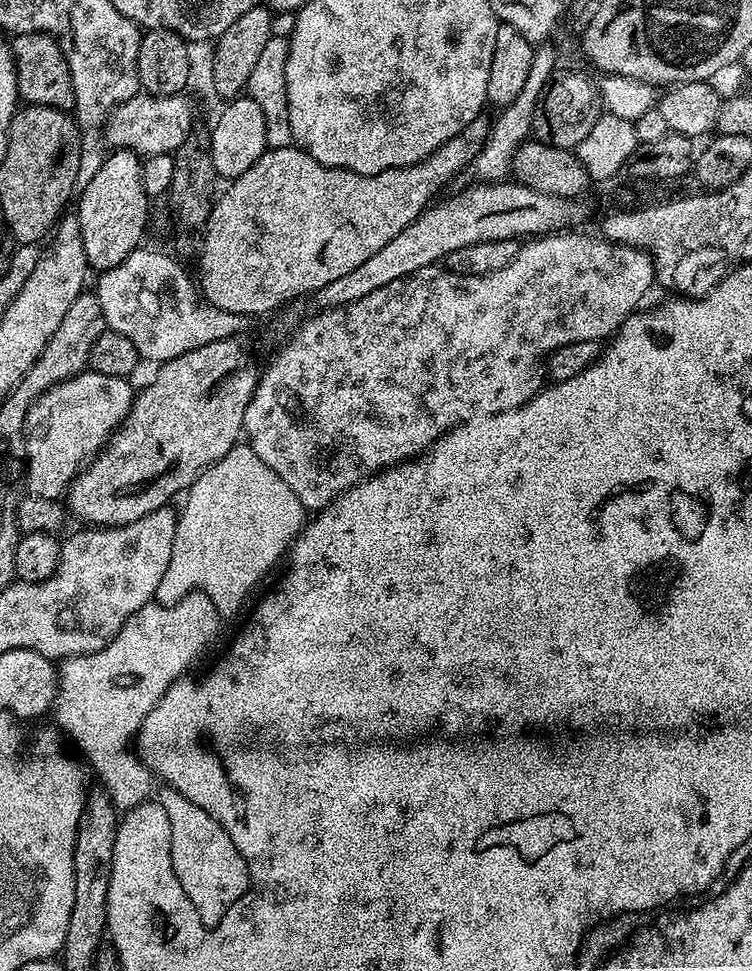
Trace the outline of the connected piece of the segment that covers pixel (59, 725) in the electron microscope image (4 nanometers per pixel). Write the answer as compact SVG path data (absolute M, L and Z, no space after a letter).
M191 592L177 604L150 603L142 606L124 625L122 630L102 650L85 656L69 656L58 668L56 703L54 705L55 727L69 741L80 747L88 759L87 767L96 771L99 783L108 793L117 813L129 812L145 803L153 795L154 773L140 761L133 748L140 721L146 714L156 711L156 703L170 690L174 681L181 679L184 672L204 652L204 647L220 632L222 617L214 602L204 592Z

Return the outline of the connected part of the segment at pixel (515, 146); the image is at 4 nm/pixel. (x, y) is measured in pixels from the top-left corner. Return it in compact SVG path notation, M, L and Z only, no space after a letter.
M547 40L535 45L534 62L530 62L530 75L526 77L526 86L522 86L522 90L518 94L518 98L514 98L514 102L510 102L502 109L496 122L494 120L491 123L488 141L484 143L484 149L479 152L470 165L470 172L476 175L477 181L503 181L511 173L514 154L518 151L520 145L533 135L534 110L538 106L541 94L544 93L545 88L557 71L556 48L552 43L553 41Z

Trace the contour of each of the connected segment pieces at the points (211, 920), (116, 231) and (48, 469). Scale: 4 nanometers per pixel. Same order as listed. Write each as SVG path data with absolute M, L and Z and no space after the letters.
M164 784L157 789L156 802L166 811L169 819L171 865L174 866L175 877L181 883L182 890L186 891L191 904L195 906L201 922L208 927L217 925L234 902L249 893L249 867L226 834L225 828L185 795Z
M112 150L107 153L109 156L101 162L96 168L96 173L91 173L88 176L86 186L79 189L78 200L80 196L80 209L78 209L78 215L80 217L80 225L82 226L82 246L86 246L86 258L88 259L88 267L93 273L99 274L110 270L114 266L118 266L118 262L122 262L130 253L136 251L141 247L142 241L140 240L144 236L144 231L148 228L148 204L150 204L150 197L146 194L146 190L142 186L142 174L140 173L140 165L142 163L141 157L137 156L135 152L131 150Z
M91 370L79 372L61 384L54 385L32 401L24 419L24 455L26 457L26 492L29 496L60 500L67 493L77 472L108 443L108 437L119 428L132 409L134 388L123 376L98 374Z

